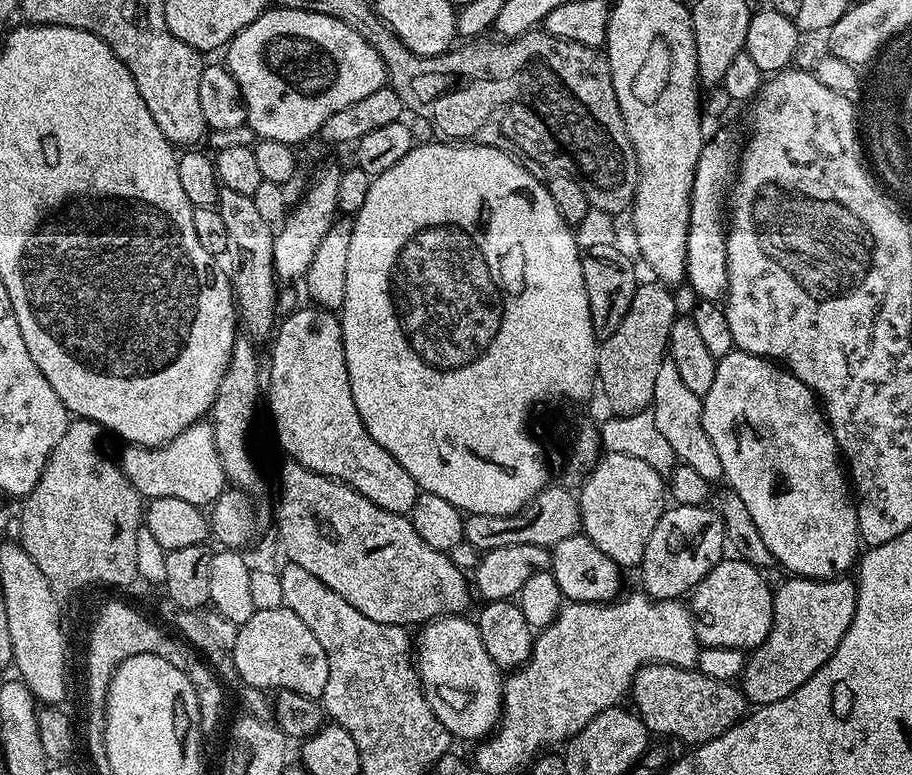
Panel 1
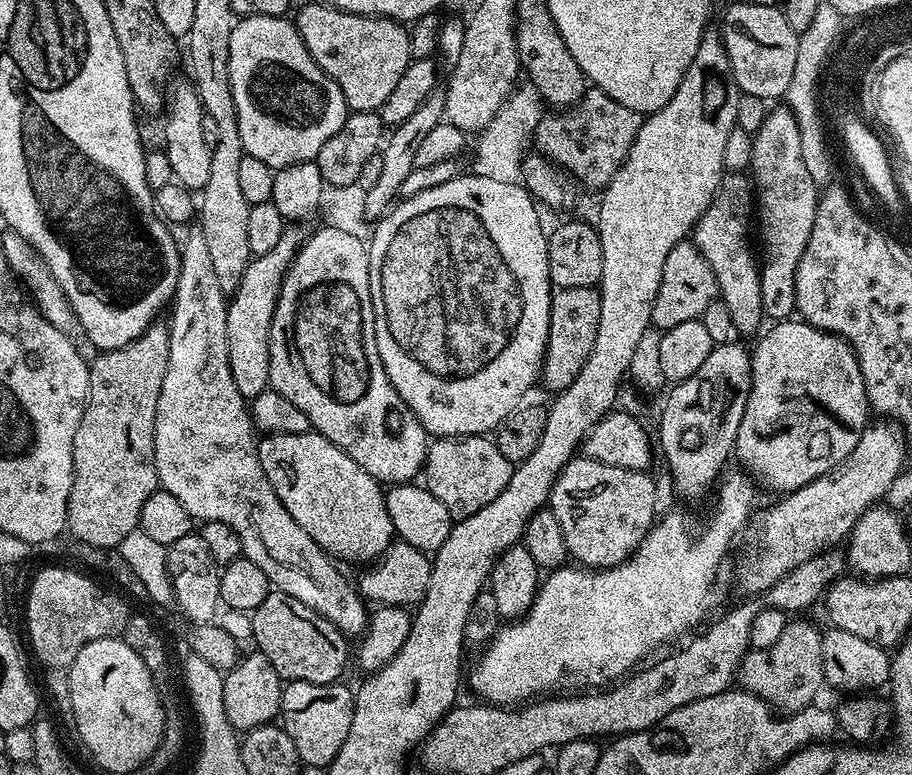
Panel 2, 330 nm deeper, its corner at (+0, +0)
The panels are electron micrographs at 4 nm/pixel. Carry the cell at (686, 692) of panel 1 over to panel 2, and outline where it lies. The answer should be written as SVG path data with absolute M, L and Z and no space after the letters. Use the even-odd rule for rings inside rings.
M806 618L789 619L782 638L774 646L752 648L740 663L738 684L745 692L753 692L780 714L801 712L813 703L812 700L825 687L822 646L824 636Z

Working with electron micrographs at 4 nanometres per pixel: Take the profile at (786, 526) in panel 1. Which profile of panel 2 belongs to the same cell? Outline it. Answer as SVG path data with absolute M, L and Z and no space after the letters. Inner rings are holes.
M785 318L771 326L756 348L751 349L752 385L746 398L746 412L738 426L734 456L740 459L739 467L761 485L773 488L776 494L787 494L794 491L796 464L832 466L832 460L842 463L848 457L869 423L870 409L862 370L854 350L841 336L824 332L799 318Z

